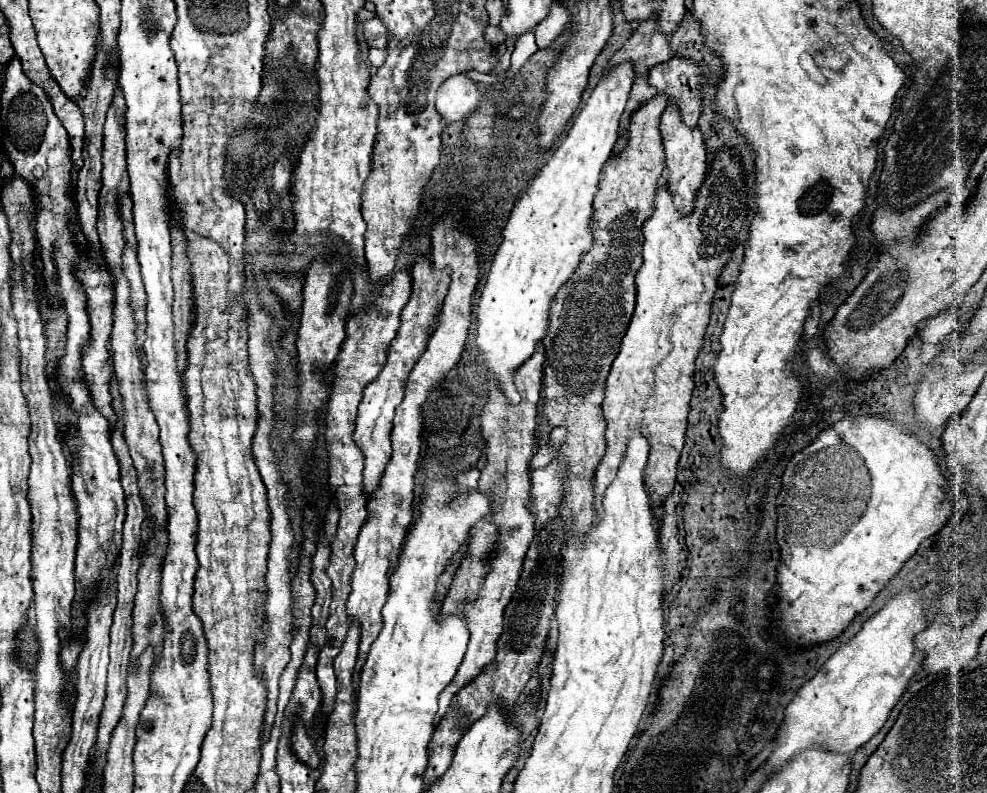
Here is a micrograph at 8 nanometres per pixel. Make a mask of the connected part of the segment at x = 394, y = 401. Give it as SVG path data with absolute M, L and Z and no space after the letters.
M417 258L415 266L411 268L413 286L411 286L411 298L405 304L401 312L401 326L397 332L397 338L393 338L387 354L387 364L383 366L381 374L363 390L363 400L359 406L357 416L357 428L355 428L355 442L361 446L365 454L365 470L363 470L363 486L365 492L371 494L377 488L377 482L381 480L381 474L391 458L391 422L395 416L397 404L403 400L403 390L409 378L409 372L425 352L425 346L431 338L431 326L437 318L437 310L443 304L443 298L447 294L449 286L449 274L433 274L433 266L425 258Z

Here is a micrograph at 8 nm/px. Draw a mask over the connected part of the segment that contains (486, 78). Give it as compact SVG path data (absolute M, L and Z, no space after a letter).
M470 70L466 73L475 83L490 86L496 83L502 83L506 78L505 74L494 75L494 74L483 74L475 70Z

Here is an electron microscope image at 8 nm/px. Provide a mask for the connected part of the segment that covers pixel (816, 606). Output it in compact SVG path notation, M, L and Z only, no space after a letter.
M849 414L843 420L825 428L813 440L813 444L809 444L807 448L803 448L801 452L797 452L791 458L791 462L787 464L785 474L783 474L781 492L777 496L777 512L779 512L777 544L781 548L781 564L777 568L779 604L775 606L775 610L777 610L775 618L781 618L781 626L783 626L785 634L789 634L789 640L797 642L797 644L809 644L809 642L823 642L823 640L831 640L831 638L839 636L847 628L847 624L855 618L855 614L863 612L873 602L877 592L881 588L885 588L885 584L899 572L903 562L909 560L915 554L919 544L925 538L931 538L933 534L937 534L955 510L961 510L961 512L969 510L967 496L965 494L955 496L955 494L949 492L947 478L939 470L937 454L925 442L921 442L919 436L909 432L901 422L893 420L891 416L887 418L887 414L861 414L861 416Z

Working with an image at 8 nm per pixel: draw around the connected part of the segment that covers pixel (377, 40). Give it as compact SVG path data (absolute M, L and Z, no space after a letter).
M367 20L363 24L363 36L371 48L385 48L389 42L389 30L379 20Z

